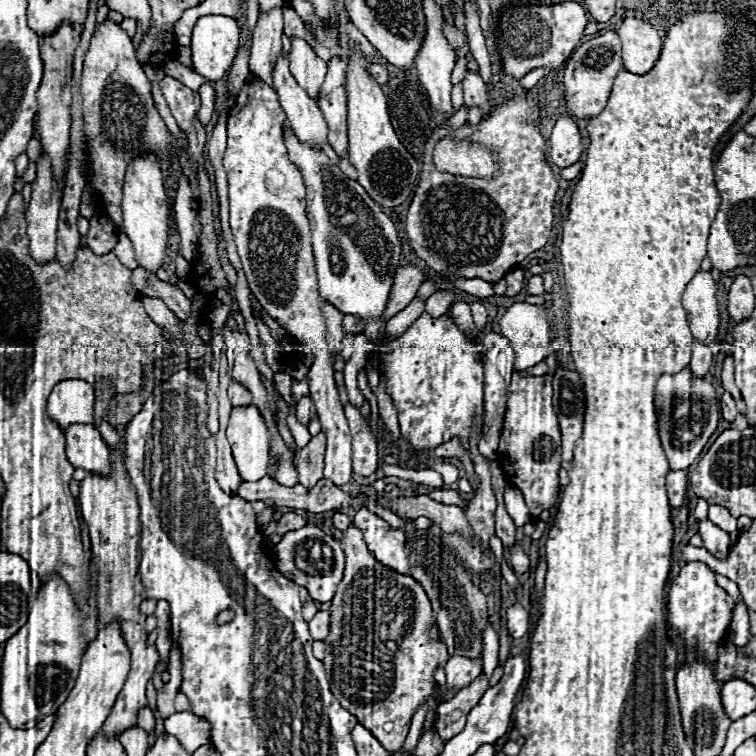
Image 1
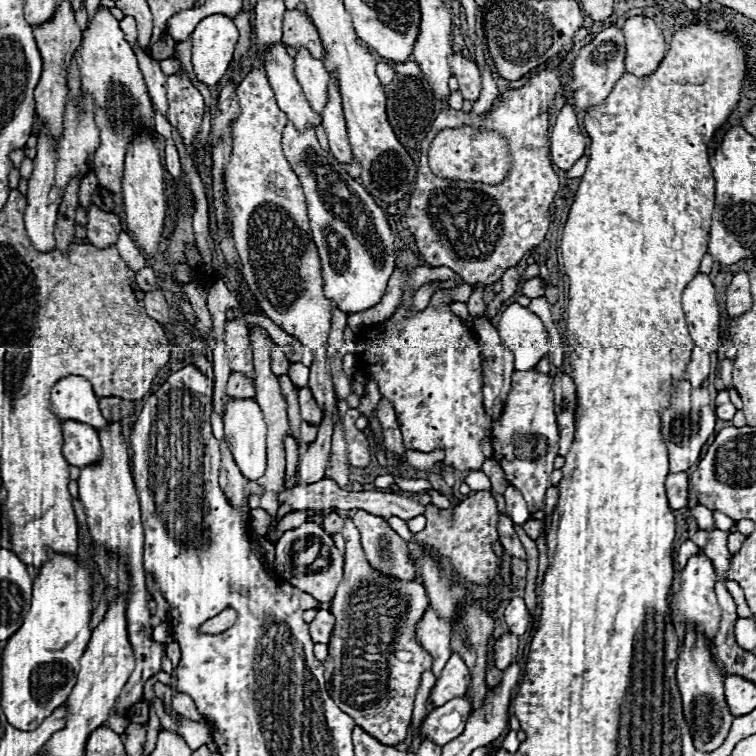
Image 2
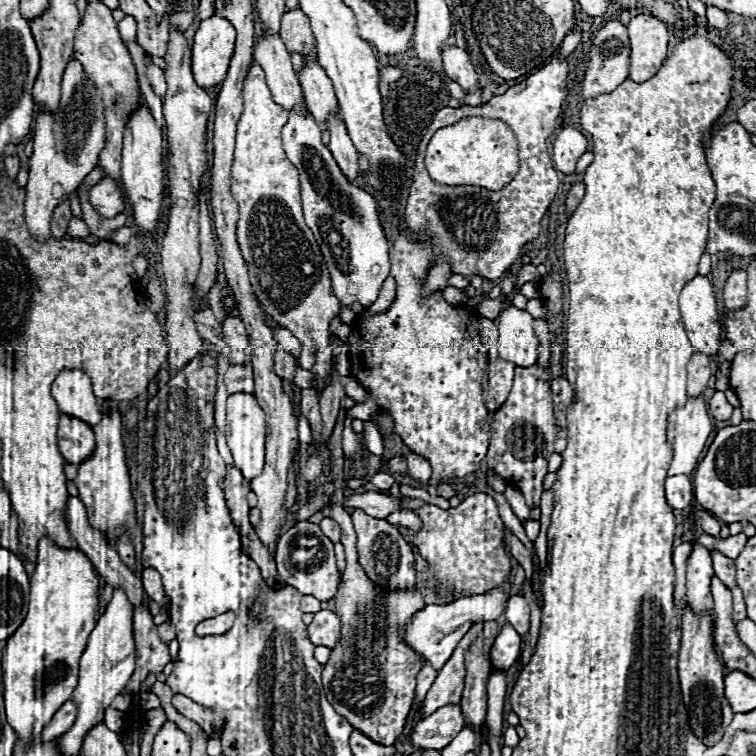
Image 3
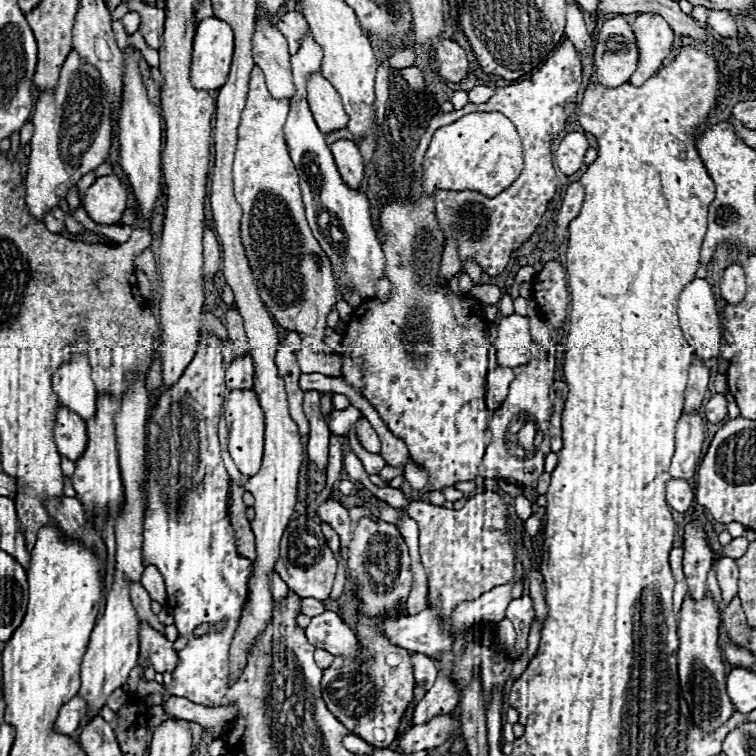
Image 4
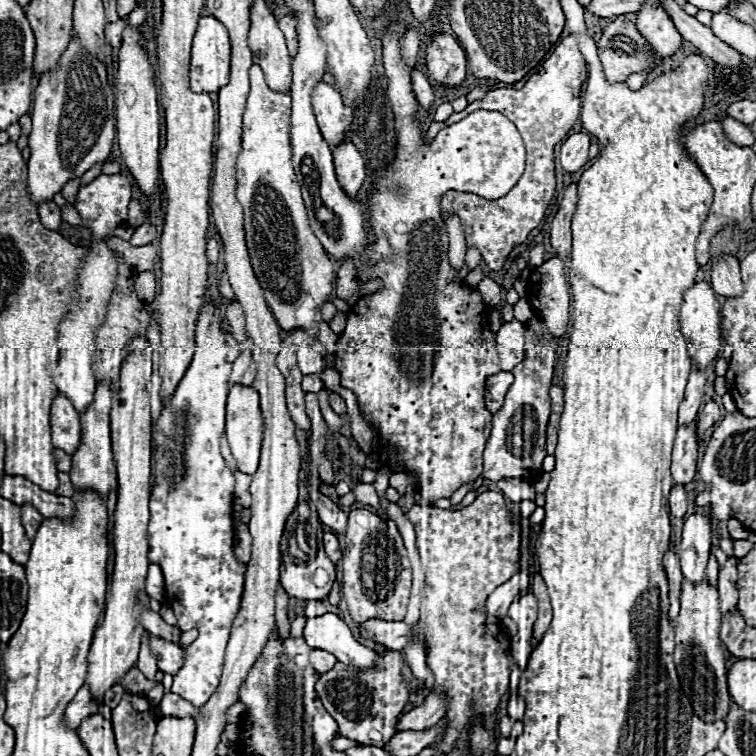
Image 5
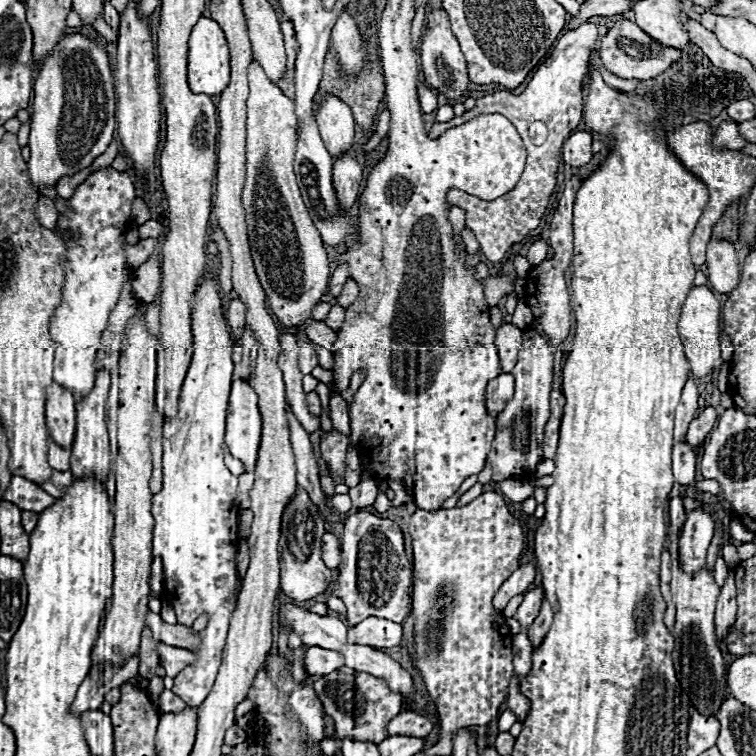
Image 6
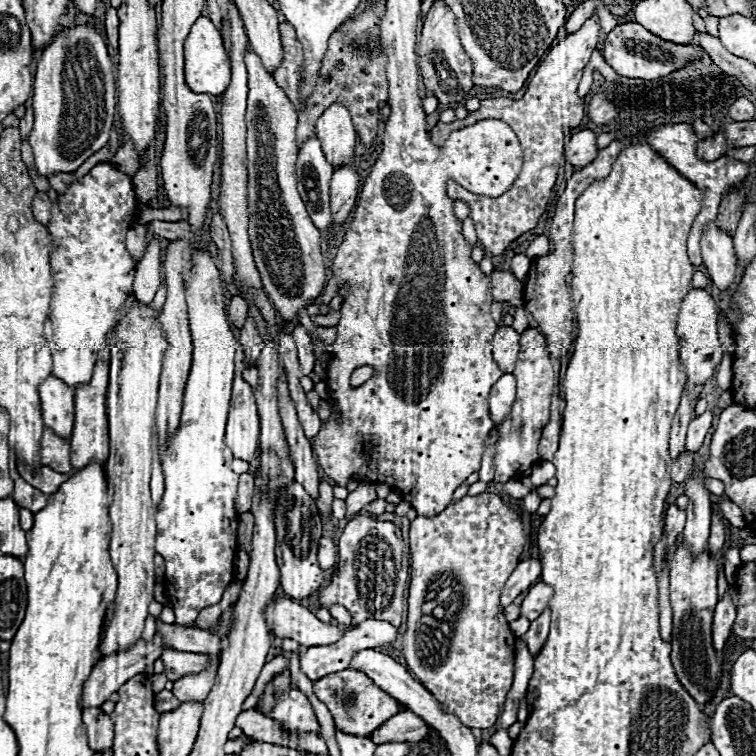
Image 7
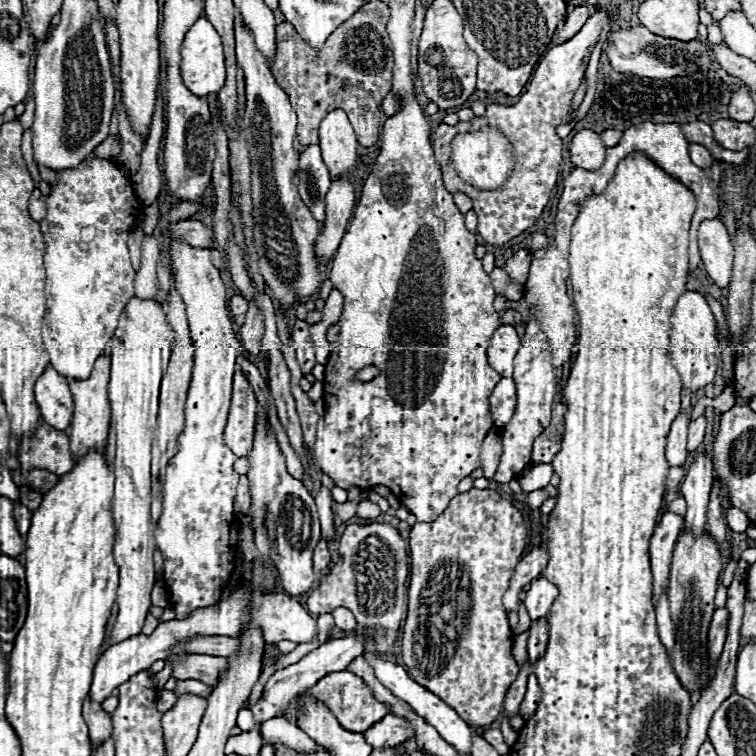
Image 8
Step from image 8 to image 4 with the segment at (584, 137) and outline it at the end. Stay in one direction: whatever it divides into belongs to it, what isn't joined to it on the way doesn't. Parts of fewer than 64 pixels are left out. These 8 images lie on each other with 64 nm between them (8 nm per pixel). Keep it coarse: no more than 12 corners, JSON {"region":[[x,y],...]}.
{"region":[[568,132],[556,148],[556,164],[566,176],[578,172],[586,136]]}

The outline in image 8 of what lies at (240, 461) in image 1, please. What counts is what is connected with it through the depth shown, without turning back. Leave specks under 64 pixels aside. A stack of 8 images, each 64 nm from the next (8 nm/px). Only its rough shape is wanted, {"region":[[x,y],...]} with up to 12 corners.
{"region":[[234,374],[224,442],[238,458],[252,450],[256,396],[244,374]]}

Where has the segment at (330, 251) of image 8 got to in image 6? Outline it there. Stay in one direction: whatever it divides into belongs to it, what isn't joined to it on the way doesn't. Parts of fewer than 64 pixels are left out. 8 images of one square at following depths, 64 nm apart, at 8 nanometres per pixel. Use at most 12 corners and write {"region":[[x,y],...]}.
{"region":[[348,150],[334,158],[338,202],[350,210],[358,198],[362,164]]}

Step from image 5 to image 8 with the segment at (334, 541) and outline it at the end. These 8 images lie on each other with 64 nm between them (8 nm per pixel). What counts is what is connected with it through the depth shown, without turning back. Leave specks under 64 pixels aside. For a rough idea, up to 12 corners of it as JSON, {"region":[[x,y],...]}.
{"region":[[326,540],[314,550],[314,568],[328,568],[332,556]]}

